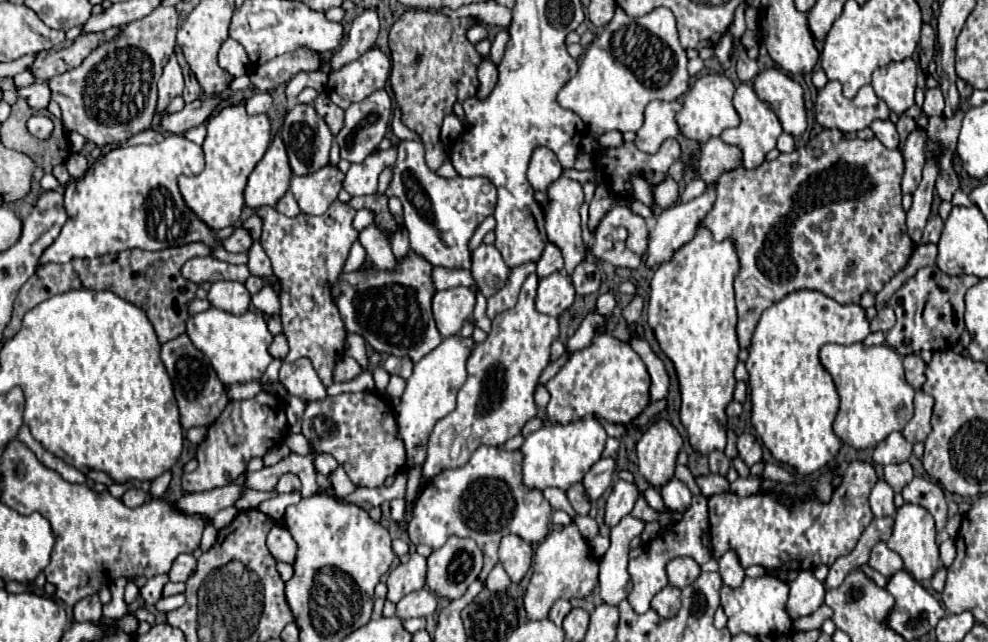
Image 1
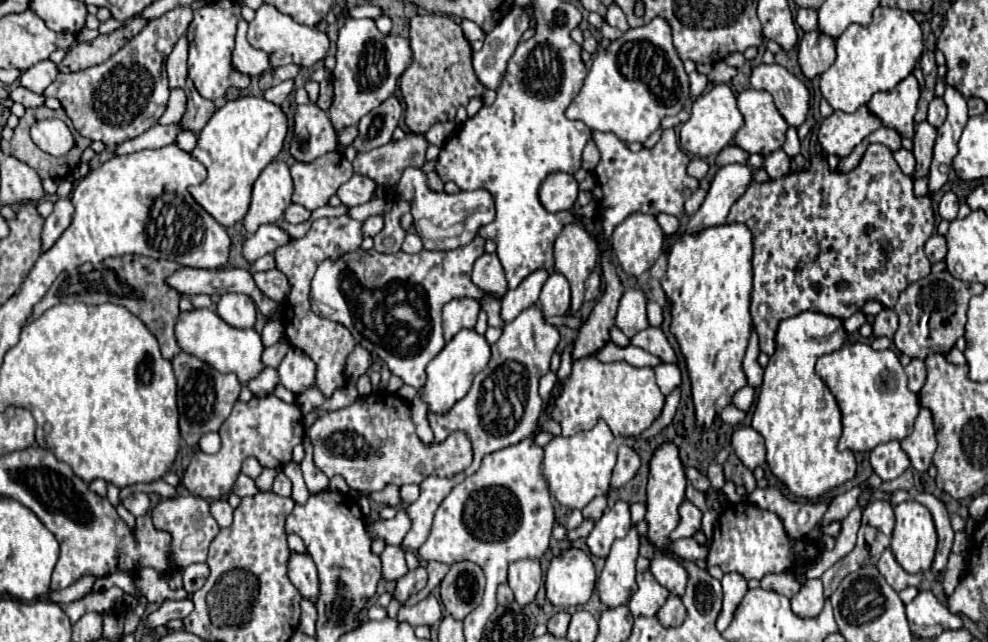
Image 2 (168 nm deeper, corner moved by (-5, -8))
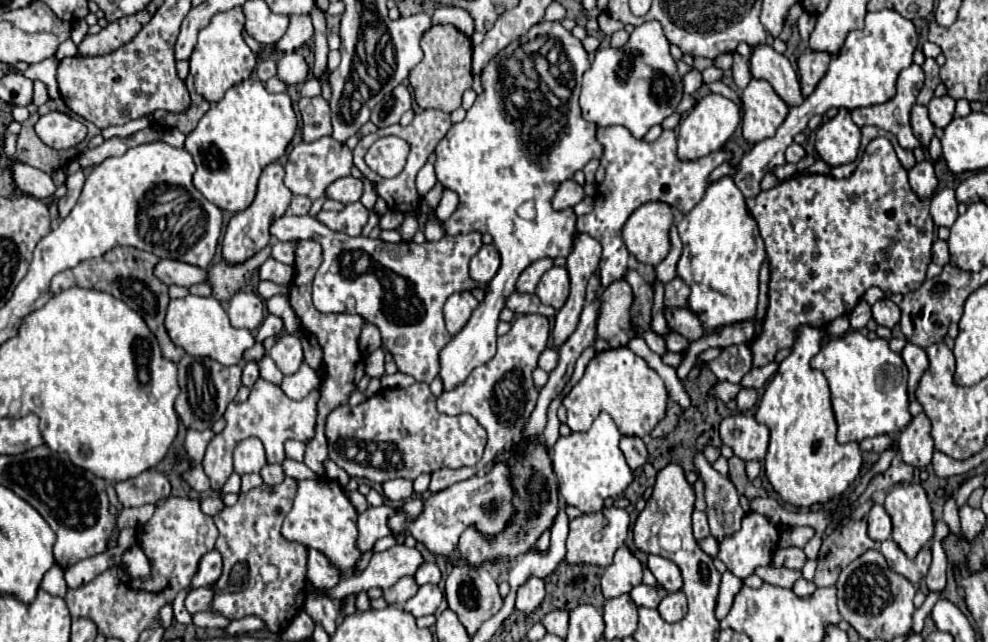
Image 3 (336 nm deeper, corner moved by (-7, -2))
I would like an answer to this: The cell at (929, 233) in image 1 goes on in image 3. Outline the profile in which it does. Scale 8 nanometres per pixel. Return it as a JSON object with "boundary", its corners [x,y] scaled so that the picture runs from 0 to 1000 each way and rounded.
{"boundary":[[[948,372],[944,379],[944,407],[948,413],[959,413],[961,410],[961,388],[959,388],[959,375]]]}

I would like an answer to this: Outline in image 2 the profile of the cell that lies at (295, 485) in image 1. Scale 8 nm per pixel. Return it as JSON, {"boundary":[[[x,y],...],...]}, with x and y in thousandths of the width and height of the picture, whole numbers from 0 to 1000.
{"boundary":[[[282,734],[280,737],[280,743],[278,743],[278,749],[276,749],[276,762],[274,762],[276,768],[280,768],[280,771],[284,771],[284,774],[295,774],[295,749],[288,743],[288,737],[286,734]]]}

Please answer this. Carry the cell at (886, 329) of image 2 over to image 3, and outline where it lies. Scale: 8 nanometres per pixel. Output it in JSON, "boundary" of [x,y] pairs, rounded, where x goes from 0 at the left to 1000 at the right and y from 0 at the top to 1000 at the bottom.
{"boundary":[[[892,466],[884,475],[884,497],[888,500],[888,506],[904,512],[910,503],[910,494],[912,494],[912,484],[902,466]]]}

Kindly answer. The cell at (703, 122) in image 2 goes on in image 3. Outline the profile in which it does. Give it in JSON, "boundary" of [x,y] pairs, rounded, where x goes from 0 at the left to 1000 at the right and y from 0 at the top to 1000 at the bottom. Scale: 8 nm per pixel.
{"boundary":[[[724,145],[714,148],[701,167],[701,173],[689,185],[689,195],[687,195],[687,245],[689,248],[705,248],[705,245],[714,245],[722,235],[730,232],[730,226],[744,207],[748,188],[750,188],[750,170],[744,157],[740,157],[732,148],[724,148]]]}

